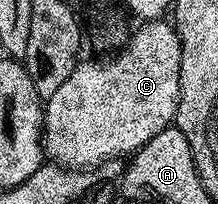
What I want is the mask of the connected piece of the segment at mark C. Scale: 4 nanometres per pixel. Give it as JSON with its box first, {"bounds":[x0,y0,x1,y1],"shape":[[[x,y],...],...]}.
{"bounds":[44,19,180,171],"shape":[[[159,19],[148,21],[137,26],[139,29],[129,34],[128,40],[121,49],[113,54],[111,61],[106,61],[101,65],[98,61],[79,60],[78,66],[64,79],[57,91],[52,91],[52,95],[44,101],[44,153],[55,165],[61,165],[71,171],[86,171],[91,167],[106,164],[107,161],[125,158],[133,155],[138,149],[152,139],[152,135],[160,135],[160,131],[171,128],[174,125],[174,116],[178,106],[178,96],[180,95],[180,39],[178,32],[174,30],[173,24],[169,20]]]}

